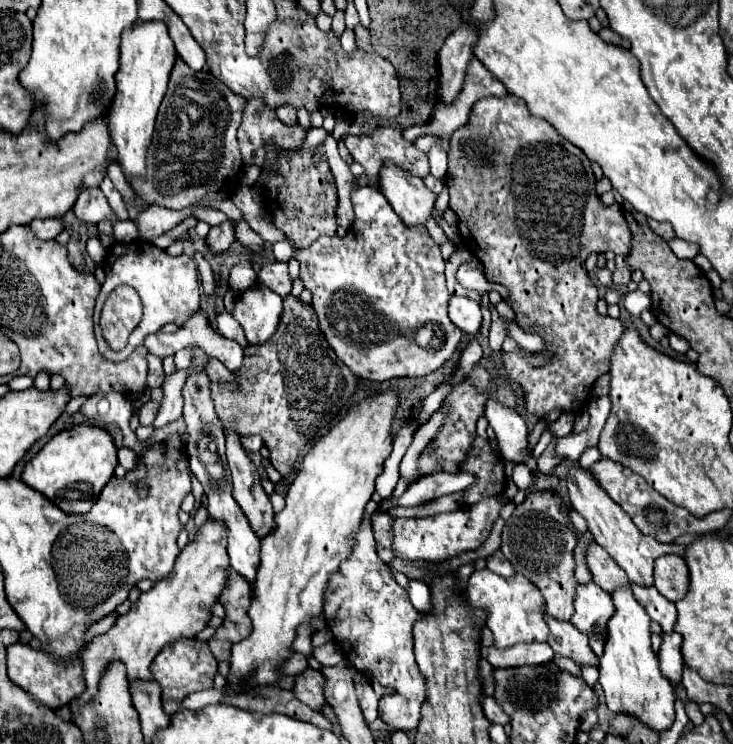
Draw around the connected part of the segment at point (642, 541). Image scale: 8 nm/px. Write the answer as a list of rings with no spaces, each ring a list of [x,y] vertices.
[[[570,468],[568,472],[568,492],[570,492],[570,504],[572,508],[586,518],[588,522],[588,530],[592,532],[592,536],[596,538],[596,542],[600,542],[600,546],[604,546],[608,550],[608,554],[614,558],[614,562],[626,572],[628,580],[638,584],[638,586],[652,586],[654,584],[654,560],[662,554],[678,554],[684,557],[686,545],[662,544],[656,542],[656,538],[642,534],[636,524],[628,518],[628,514],[596,484],[596,480],[592,478],[592,474],[584,468]]]

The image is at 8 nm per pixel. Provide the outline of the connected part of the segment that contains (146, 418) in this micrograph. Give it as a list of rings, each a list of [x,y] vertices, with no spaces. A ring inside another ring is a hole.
[[[152,400],[146,402],[146,404],[138,410],[138,420],[140,420],[140,424],[142,424],[142,426],[150,426],[152,420],[156,418],[158,408],[160,408],[160,406],[156,406],[156,402],[152,402]]]

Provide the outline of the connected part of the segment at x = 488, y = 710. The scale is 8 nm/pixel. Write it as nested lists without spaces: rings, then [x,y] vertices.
[[[482,696],[480,698],[480,704],[482,704],[482,710],[484,710],[484,716],[492,722],[492,724],[508,724],[508,716],[500,710],[500,706],[496,706],[494,698],[492,696]]]

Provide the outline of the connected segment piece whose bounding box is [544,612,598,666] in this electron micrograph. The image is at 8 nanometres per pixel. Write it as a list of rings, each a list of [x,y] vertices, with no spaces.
[[[544,612],[544,620],[550,626],[550,638],[548,644],[554,652],[572,658],[578,664],[594,664],[598,666],[598,658],[592,654],[588,646],[588,636],[584,636],[572,622],[560,622],[558,618]]]

